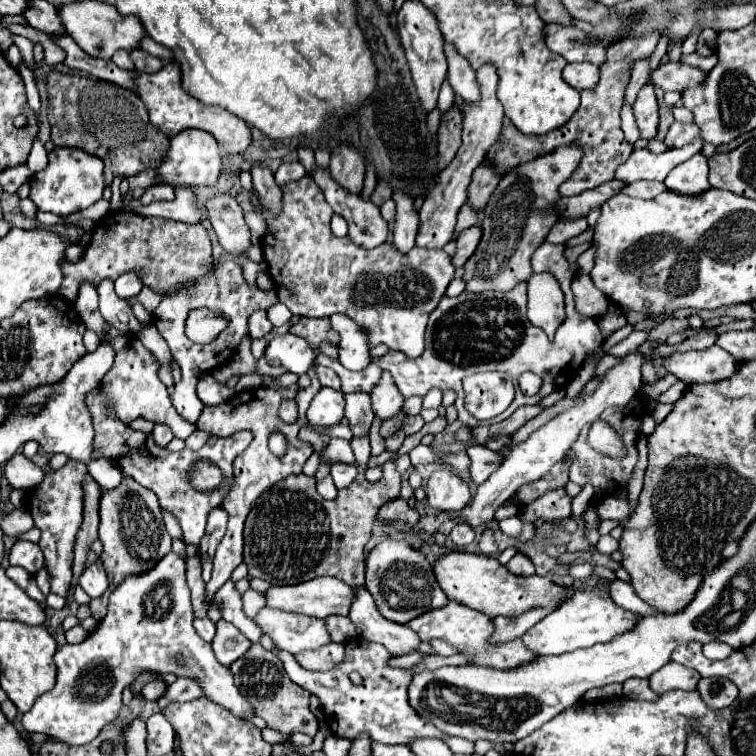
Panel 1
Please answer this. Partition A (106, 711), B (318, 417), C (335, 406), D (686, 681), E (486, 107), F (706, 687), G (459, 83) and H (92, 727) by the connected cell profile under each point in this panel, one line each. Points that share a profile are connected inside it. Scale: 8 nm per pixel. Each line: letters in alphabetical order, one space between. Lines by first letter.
A H
B C
D
E
F
G

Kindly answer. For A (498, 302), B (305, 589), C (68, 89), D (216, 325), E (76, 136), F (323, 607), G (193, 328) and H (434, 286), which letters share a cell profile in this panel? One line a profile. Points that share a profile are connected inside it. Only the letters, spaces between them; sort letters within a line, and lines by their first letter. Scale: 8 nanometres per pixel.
A
B F
C E
D G
H

